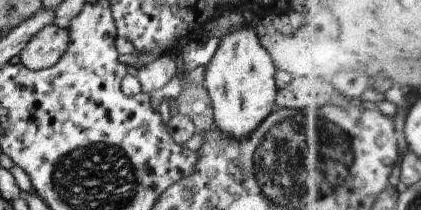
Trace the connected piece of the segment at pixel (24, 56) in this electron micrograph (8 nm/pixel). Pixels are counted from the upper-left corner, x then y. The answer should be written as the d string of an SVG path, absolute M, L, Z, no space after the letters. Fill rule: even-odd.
M53 24L39 29L18 52L20 63L30 71L44 69L55 64L65 52L68 32Z

